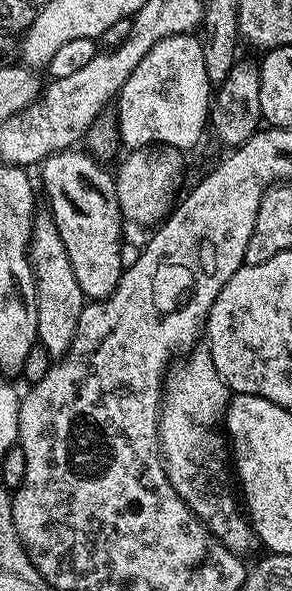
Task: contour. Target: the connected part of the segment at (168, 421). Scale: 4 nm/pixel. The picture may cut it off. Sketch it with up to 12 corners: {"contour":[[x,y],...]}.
{"contour":[[209,352],[169,382],[158,432],[166,477],[222,544],[256,538],[222,486],[228,390]]}

